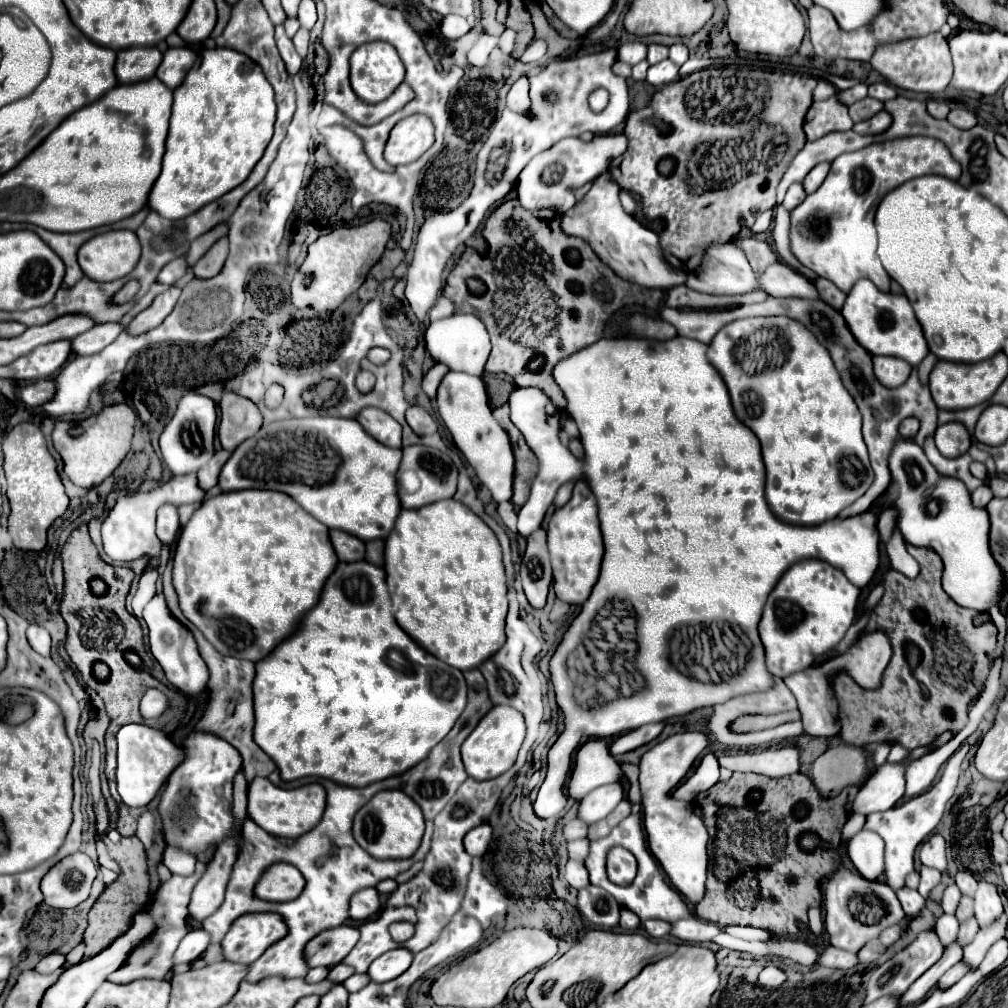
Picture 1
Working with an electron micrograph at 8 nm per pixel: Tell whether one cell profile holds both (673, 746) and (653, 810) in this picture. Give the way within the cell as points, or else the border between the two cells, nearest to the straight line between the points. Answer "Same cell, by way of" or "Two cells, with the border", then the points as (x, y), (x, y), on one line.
Same cell, by way of (666, 772)

